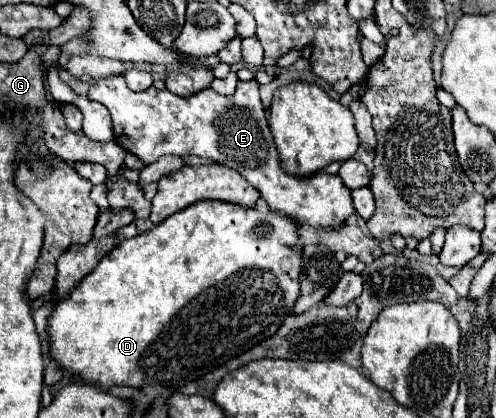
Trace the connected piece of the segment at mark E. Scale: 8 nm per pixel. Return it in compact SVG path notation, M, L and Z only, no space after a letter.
M109 76L91 86L89 98L105 104L109 110L115 142L145 164L151 164L161 156L209 158L237 170L261 192L261 198L271 210L281 212L299 224L307 222L319 228L339 228L343 226L343 220L355 212L351 190L341 184L339 176L327 174L325 170L315 172L315 176L291 176L283 170L255 80L239 80L237 90L231 96L221 96L211 88L205 88L183 98L153 86L145 92L133 92L125 86L123 76Z

